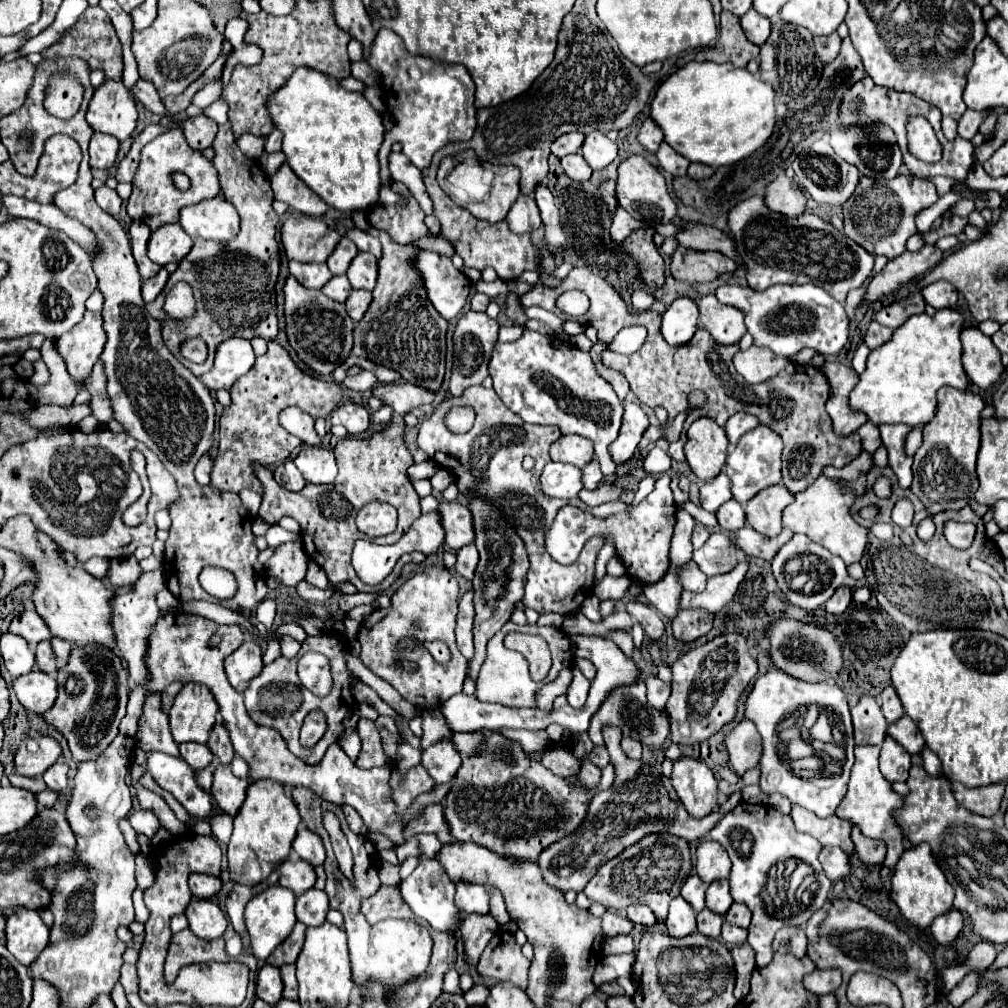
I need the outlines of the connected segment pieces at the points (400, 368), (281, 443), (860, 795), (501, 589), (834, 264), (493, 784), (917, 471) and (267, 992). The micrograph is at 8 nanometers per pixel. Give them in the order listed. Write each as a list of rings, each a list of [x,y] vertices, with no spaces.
[[[374,227],[366,229],[366,233],[380,239],[382,259],[378,261],[378,283],[374,287],[374,299],[372,299],[366,315],[362,317],[362,321],[354,323],[352,355],[360,355],[360,357],[366,357],[378,365],[394,369],[408,383],[426,387],[430,391],[438,391],[442,385],[442,379],[444,379],[444,369],[446,369],[446,325],[448,323],[446,323],[446,319],[442,319],[434,311],[434,307],[426,299],[426,291],[422,287],[418,273],[410,267],[410,257],[418,249],[414,249],[412,245],[398,245],[390,239],[390,235],[386,231],[376,231]]]
[[[268,341],[268,351],[256,357],[254,367],[234,383],[230,395],[232,405],[226,407],[220,417],[220,447],[212,463],[210,485],[222,491],[236,491],[236,493],[242,489],[252,489],[258,495],[262,495],[264,489],[254,473],[254,467],[256,465],[270,467],[284,463],[292,455],[292,451],[302,445],[302,439],[290,435],[278,423],[278,413],[284,407],[296,405],[314,419],[326,417],[340,403],[342,389],[332,381],[314,379],[302,373],[290,359],[286,349],[282,349],[274,341]]]
[[[862,745],[856,747],[856,763],[852,767],[852,775],[850,775],[850,785],[848,785],[848,793],[842,799],[842,803],[836,809],[836,815],[842,819],[852,821],[854,825],[860,827],[860,831],[874,839],[874,841],[882,841],[886,845],[886,867],[894,867],[898,857],[902,855],[904,847],[904,833],[902,829],[898,829],[898,823],[894,821],[894,811],[898,811],[904,803],[904,795],[896,793],[892,789],[892,783],[886,781],[878,769],[878,753],[880,747],[874,745]]]
[[[470,501],[468,503],[472,515],[474,515],[474,529],[476,529],[476,541],[480,553],[480,563],[474,573],[474,659],[470,663],[470,675],[476,677],[480,665],[486,657],[486,641],[500,631],[500,627],[508,621],[514,603],[522,599],[524,595],[524,583],[526,583],[526,571],[528,571],[528,557],[522,549],[522,539],[514,533],[514,529],[506,523],[506,519],[500,515],[500,511],[494,505],[488,505],[484,501]]]
[[[750,197],[738,203],[728,215],[728,227],[736,239],[738,253],[748,267],[748,285],[758,291],[776,283],[802,285],[810,281],[826,289],[836,301],[844,301],[850,289],[864,283],[874,265],[874,257],[832,223],[808,213],[792,219],[784,217],[770,211],[762,197]]]
[[[496,731],[454,733],[452,741],[462,757],[462,767],[442,805],[456,839],[526,863],[536,861],[546,845],[568,837],[586,819],[586,809],[594,793],[598,793],[600,777],[600,769],[592,765],[592,761],[582,761],[582,773],[578,773],[578,777],[582,777],[582,783],[590,785],[590,789],[580,791],[564,777],[530,761],[518,743],[504,739]]]
[[[954,387],[938,389],[938,409],[932,421],[922,429],[924,441],[914,455],[912,491],[920,497],[930,513],[962,509],[978,489],[976,453],[980,447],[980,411],[984,401],[978,393]]]
[[[264,965],[258,971],[258,981],[256,981],[256,995],[266,1001],[268,1005],[276,1005],[282,999],[282,979],[280,979],[280,969],[274,965]]]

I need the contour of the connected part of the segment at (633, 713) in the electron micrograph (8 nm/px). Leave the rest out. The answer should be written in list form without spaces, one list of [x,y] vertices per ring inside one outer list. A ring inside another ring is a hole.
[[[638,681],[638,685],[626,685],[626,689],[614,689],[614,693],[610,693],[606,701],[602,701],[598,713],[594,713],[594,717],[590,719],[590,727],[588,727],[588,737],[594,745],[602,745],[602,729],[606,725],[620,727],[626,737],[634,737],[640,743],[650,745],[652,749],[660,749],[670,731],[668,719],[662,717],[658,709],[646,703],[646,683],[644,681]]]

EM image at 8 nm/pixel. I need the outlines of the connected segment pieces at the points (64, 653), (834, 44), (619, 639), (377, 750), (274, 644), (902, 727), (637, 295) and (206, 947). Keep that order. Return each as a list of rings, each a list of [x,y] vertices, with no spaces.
[[[52,637],[50,639],[50,643],[52,643],[52,649],[54,649],[54,653],[56,653],[56,657],[62,661],[62,665],[68,661],[68,655],[70,655],[70,649],[72,649],[72,645],[68,643],[68,641],[62,641],[60,637]]]
[[[832,33],[826,37],[814,37],[814,45],[822,63],[832,63],[840,51],[840,35]]]
[[[616,631],[616,633],[610,633],[610,635],[606,635],[606,637],[610,637],[612,641],[616,641],[616,643],[620,645],[620,649],[626,653],[626,657],[632,657],[632,653],[634,653],[634,643],[632,643],[630,633]]]
[[[360,719],[358,721],[358,737],[362,741],[362,751],[358,755],[356,765],[362,769],[372,769],[372,767],[382,767],[388,765],[388,755],[382,749],[382,741],[380,741],[380,733],[374,727],[374,721],[370,719]]]
[[[274,637],[268,641],[266,645],[266,651],[264,651],[264,663],[272,663],[274,659],[280,657],[280,639]]]
[[[906,715],[888,727],[888,735],[894,737],[910,755],[920,755],[922,749],[926,747],[922,733],[914,725],[914,721],[910,721],[910,717]]]
[[[642,289],[642,291],[634,291],[634,293],[632,293],[630,307],[632,307],[634,311],[648,311],[648,309],[652,309],[652,305],[654,305],[654,297],[652,297],[650,291]]]
[[[184,929],[172,935],[164,965],[164,977],[168,983],[174,983],[178,971],[190,963],[210,963],[210,961],[228,961],[228,959],[230,957],[224,953],[222,937],[214,941],[202,941],[200,937],[194,937],[190,929]]]

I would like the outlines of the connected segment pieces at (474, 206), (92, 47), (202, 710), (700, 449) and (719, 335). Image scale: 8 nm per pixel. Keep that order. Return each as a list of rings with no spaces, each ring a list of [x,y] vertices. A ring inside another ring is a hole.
[[[498,167],[498,181],[494,181],[492,197],[480,203],[466,203],[466,209],[488,223],[498,223],[508,215],[510,207],[520,195],[520,171],[516,167]]]
[[[88,7],[82,13],[82,17],[70,27],[70,31],[66,31],[66,35],[58,43],[54,43],[42,51],[42,57],[56,59],[56,57],[76,55],[76,57],[82,57],[84,61],[88,61],[90,69],[104,69],[106,79],[120,79],[122,77],[122,51],[118,51],[116,47],[118,47],[118,39],[116,39],[116,33],[114,33],[114,27],[112,27],[108,15],[100,7]]]
[[[186,683],[174,697],[170,709],[170,729],[174,741],[206,743],[208,733],[214,727],[218,705],[206,685]]]
[[[710,417],[696,419],[688,429],[686,441],[686,461],[700,481],[716,477],[726,463],[728,439],[720,425],[710,421]]]
[[[706,295],[698,301],[700,307],[700,327],[704,327],[714,341],[722,345],[732,345],[746,333],[744,317],[740,309],[720,303],[714,295]]]

